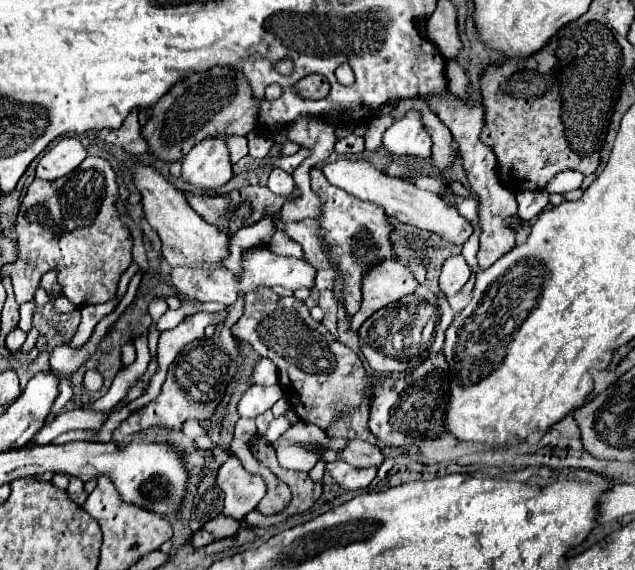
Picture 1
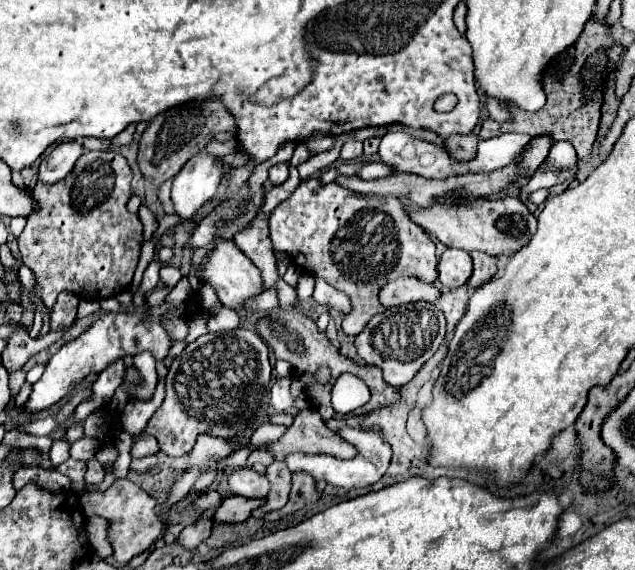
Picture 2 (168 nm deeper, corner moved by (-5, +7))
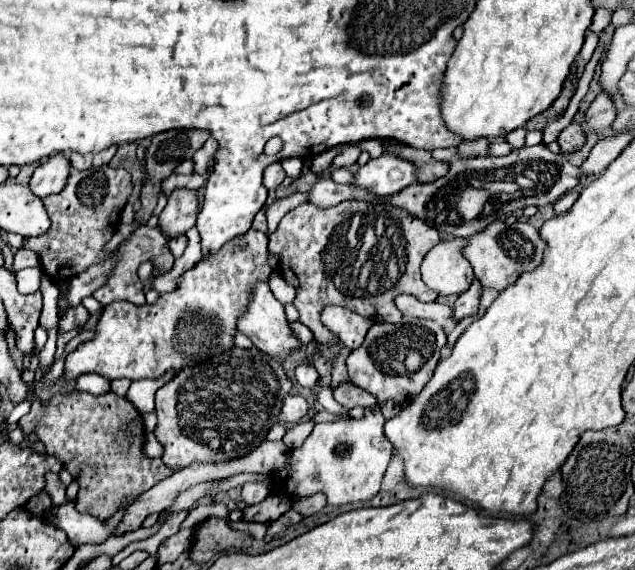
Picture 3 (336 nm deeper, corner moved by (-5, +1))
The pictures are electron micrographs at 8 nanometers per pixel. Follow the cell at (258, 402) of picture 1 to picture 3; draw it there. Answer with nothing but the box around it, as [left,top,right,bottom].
[281,395,309,425]

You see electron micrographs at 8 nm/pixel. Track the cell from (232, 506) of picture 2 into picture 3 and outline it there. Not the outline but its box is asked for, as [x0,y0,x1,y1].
[243,491,291,523]

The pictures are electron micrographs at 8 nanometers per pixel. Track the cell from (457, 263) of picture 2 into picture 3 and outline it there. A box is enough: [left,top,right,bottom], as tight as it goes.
[421,239,475,295]

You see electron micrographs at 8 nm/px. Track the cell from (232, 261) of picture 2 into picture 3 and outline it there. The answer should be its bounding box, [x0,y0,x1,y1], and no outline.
[237,283,299,359]

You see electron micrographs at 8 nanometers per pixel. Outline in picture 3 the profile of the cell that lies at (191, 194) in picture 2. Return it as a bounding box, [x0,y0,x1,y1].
[159,189,201,237]

